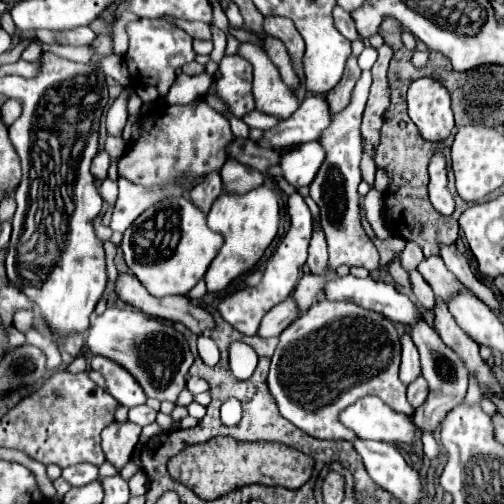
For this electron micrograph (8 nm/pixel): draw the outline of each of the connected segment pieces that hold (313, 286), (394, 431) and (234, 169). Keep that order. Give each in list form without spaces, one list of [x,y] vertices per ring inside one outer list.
[[[312,272],[304,274],[292,296],[300,304],[300,314],[304,314],[320,298],[320,276],[312,276]]]
[[[364,396],[340,414],[340,422],[352,428],[364,440],[380,440],[392,444],[414,444],[416,426],[410,416],[392,410],[376,396]]]
[[[226,160],[220,170],[220,176],[224,192],[250,192],[250,188],[262,186],[262,174],[236,160]]]

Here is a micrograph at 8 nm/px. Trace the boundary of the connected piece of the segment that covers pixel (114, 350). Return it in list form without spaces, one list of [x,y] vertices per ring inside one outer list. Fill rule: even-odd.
[[[108,308],[90,324],[86,344],[92,354],[102,354],[124,366],[138,380],[146,396],[160,402],[176,402],[178,394],[186,388],[188,370],[194,362],[186,338],[170,322],[156,320],[134,308]]]

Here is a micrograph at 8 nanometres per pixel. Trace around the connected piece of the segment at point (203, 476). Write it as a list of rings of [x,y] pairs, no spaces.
[[[212,438],[184,452],[178,452],[168,462],[168,472],[174,480],[182,482],[190,490],[194,490],[204,500],[214,500],[238,486],[246,484],[268,484],[268,486],[284,486],[284,488],[300,488],[308,482],[314,470],[314,460],[296,450],[278,442],[238,442],[232,438]]]

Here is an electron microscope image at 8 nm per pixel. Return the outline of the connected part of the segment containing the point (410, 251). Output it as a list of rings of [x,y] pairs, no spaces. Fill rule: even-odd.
[[[406,242],[406,248],[404,248],[404,252],[400,254],[400,264],[402,264],[402,268],[404,268],[406,272],[412,272],[412,270],[418,268],[420,260],[424,260],[424,254],[422,254],[420,246],[418,246],[418,244],[412,244],[412,242]]]

